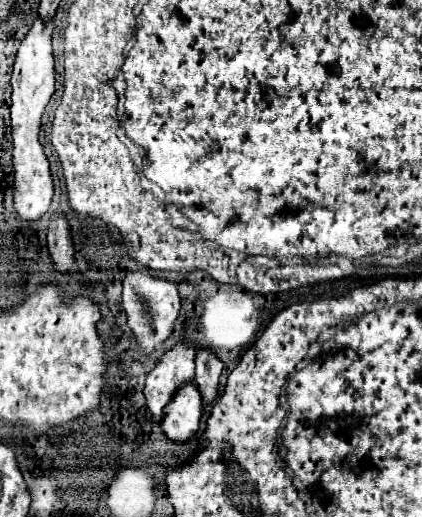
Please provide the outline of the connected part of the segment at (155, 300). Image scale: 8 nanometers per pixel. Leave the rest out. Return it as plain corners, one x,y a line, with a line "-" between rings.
143,271
129,273
123,281
123,309
127,313
127,325
131,327
139,347
145,353
151,353
159,343
163,343
171,331
173,323
179,315
179,293
177,287
169,281
153,279

